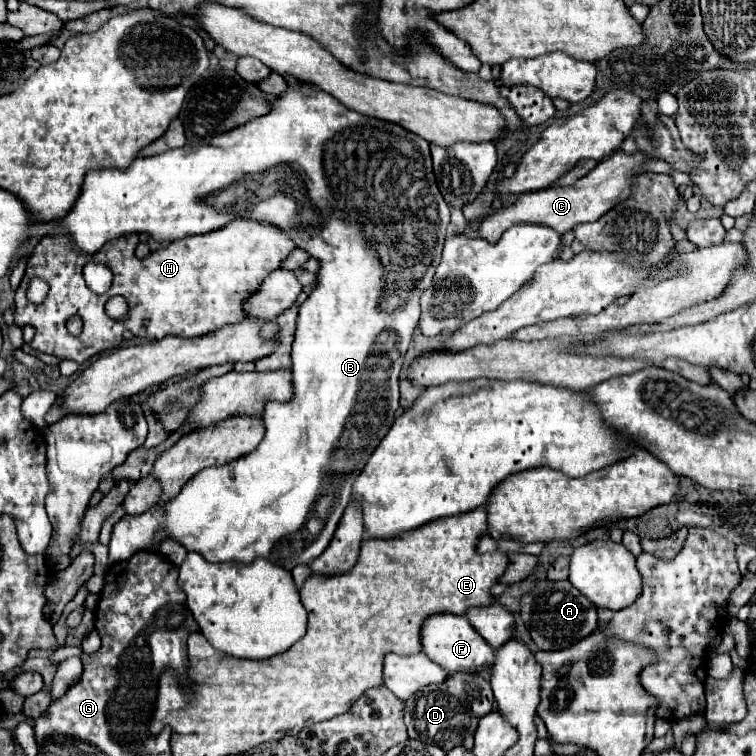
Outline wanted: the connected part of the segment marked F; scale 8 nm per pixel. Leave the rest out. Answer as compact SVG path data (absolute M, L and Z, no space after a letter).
M432 614L424 620L420 628L420 644L422 652L436 662L438 666L452 672L478 672L484 668L490 668L494 664L494 648L480 638L480 634L470 626L466 616L454 616L454 614Z

